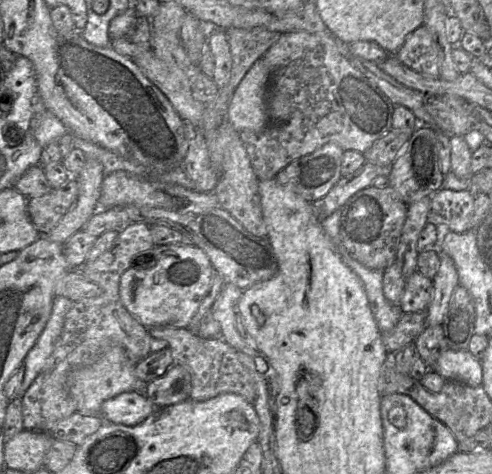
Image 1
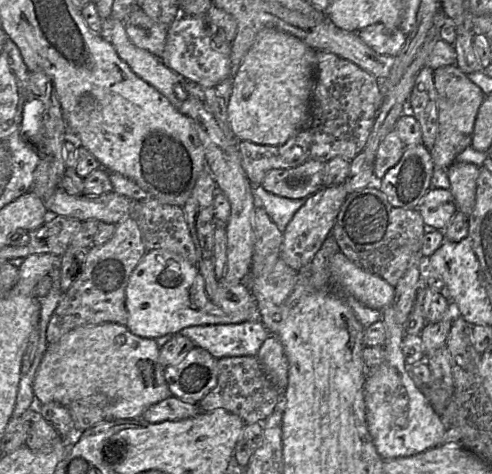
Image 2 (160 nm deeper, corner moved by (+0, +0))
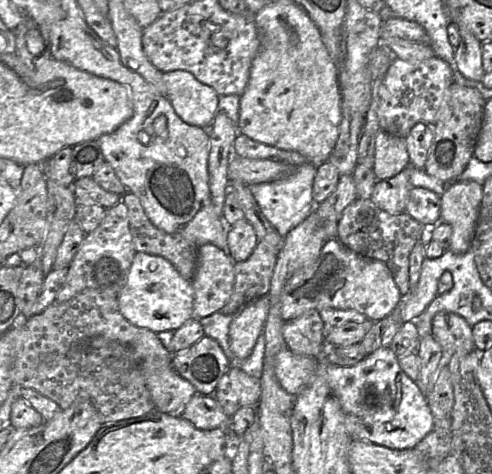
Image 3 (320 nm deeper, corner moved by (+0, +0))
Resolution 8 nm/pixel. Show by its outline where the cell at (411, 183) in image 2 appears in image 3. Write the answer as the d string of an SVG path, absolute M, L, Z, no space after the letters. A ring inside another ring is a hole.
M411 165L397 175L384 180L377 180L373 186L370 199L380 209L389 214L405 212L409 197Z

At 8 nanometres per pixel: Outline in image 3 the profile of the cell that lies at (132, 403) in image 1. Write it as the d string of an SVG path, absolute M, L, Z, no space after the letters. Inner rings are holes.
M195 394L184 406L180 415L186 420L192 422L198 429L212 430L222 428L226 429L230 434L230 417L224 413L221 405L213 395Z

